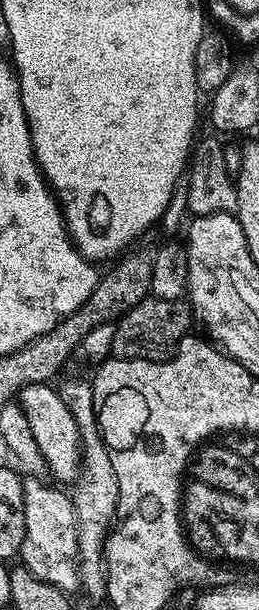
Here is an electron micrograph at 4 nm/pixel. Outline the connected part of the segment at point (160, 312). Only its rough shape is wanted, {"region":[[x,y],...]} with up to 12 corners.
{"region":[[149,294],[116,321],[112,356],[163,360],[189,335],[187,299]]}

